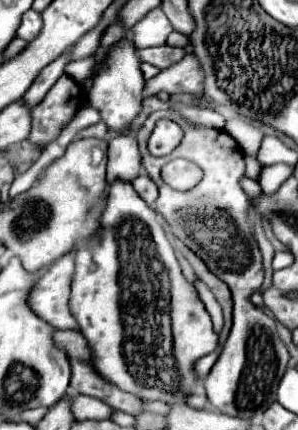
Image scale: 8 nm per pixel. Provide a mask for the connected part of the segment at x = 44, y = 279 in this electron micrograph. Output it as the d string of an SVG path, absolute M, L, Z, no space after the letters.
M74 253L64 255L46 273L38 277L28 293L28 307L46 323L56 329L78 329L74 317L68 311L70 279L74 273Z

